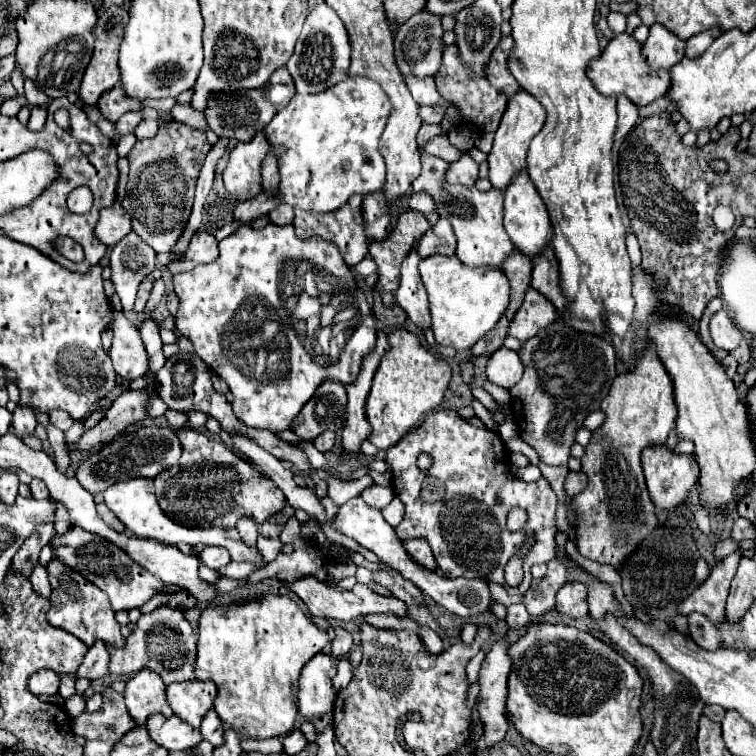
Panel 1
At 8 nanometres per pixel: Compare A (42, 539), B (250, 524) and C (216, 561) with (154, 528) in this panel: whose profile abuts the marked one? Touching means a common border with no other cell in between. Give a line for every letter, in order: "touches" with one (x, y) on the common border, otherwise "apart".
A: apart
B: touches (242, 539)
C: touches (222, 546)

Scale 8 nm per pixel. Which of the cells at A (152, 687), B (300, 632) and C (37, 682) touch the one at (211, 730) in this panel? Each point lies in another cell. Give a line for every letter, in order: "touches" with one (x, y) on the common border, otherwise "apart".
A: apart
B: touches (220, 717)
C: apart

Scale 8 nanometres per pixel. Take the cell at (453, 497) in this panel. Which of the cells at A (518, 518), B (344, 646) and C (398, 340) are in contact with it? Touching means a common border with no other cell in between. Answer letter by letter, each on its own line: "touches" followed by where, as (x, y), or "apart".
A: touches (525, 524)
B: apart
C: touches (411, 430)

